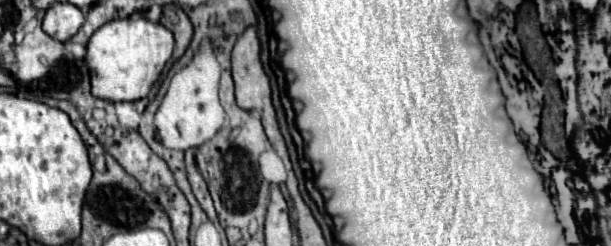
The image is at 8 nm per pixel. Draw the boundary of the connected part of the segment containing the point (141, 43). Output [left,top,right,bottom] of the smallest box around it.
[86,16,174,102]

